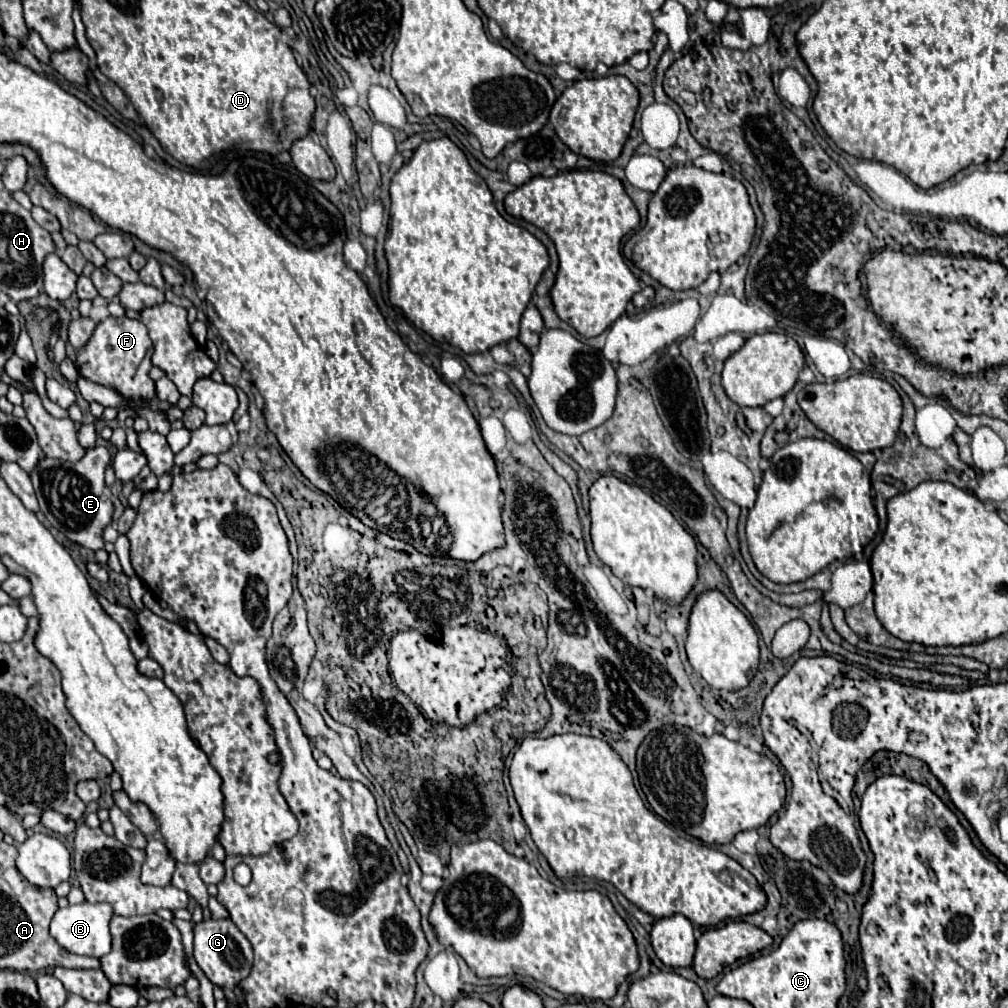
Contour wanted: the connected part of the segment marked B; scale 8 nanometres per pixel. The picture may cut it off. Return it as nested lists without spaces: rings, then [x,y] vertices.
[[[78,903],[68,905],[64,909],[58,909],[50,923],[50,935],[56,939],[60,947],[64,947],[68,953],[76,955],[88,955],[88,957],[102,957],[110,951],[110,929],[108,923],[112,919],[112,909],[106,903]]]

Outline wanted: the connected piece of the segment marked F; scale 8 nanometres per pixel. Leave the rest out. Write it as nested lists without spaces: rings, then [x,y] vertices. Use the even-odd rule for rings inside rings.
[[[108,317],[102,323],[98,323],[88,343],[78,351],[76,369],[82,377],[88,377],[98,385],[112,387],[132,401],[152,401],[156,399],[156,389],[154,389],[154,381],[148,375],[150,369],[146,369],[146,373],[142,375],[136,375],[134,371],[138,369],[138,365],[142,363],[142,357],[148,353],[150,347],[152,347],[152,341],[148,337],[148,329],[144,323],[128,317],[120,317],[120,319]],[[126,385],[130,385],[130,389],[126,389]]]

